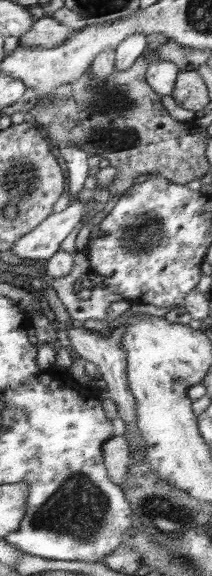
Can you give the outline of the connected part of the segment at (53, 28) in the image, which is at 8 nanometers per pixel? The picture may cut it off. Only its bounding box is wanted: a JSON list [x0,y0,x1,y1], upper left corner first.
[19,16,69,49]

